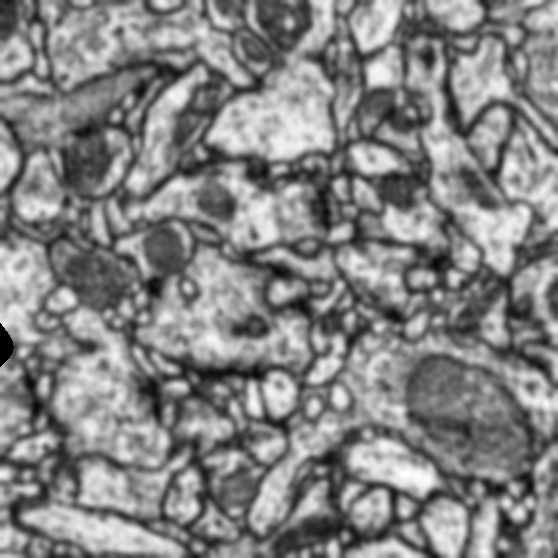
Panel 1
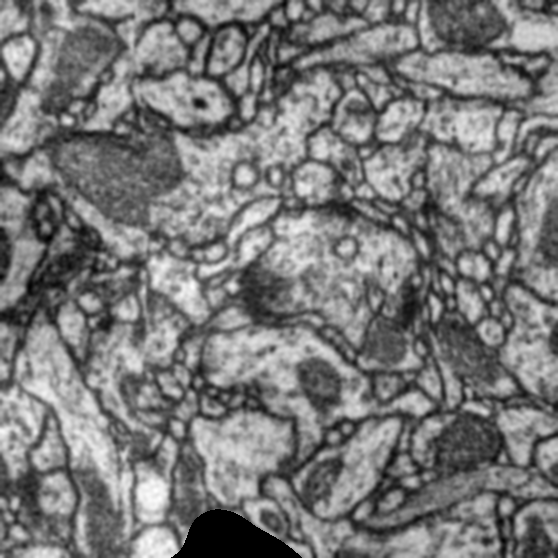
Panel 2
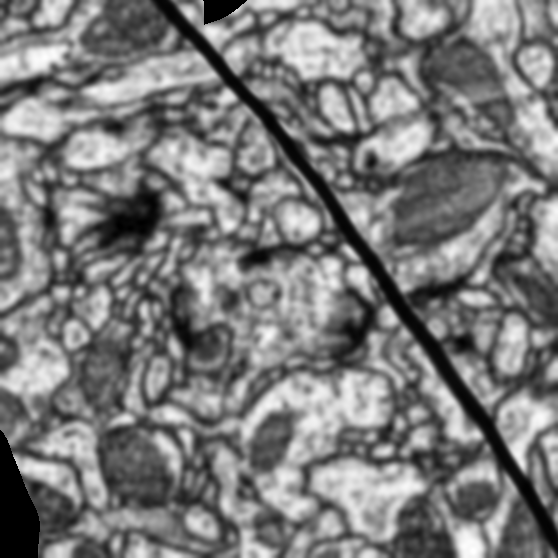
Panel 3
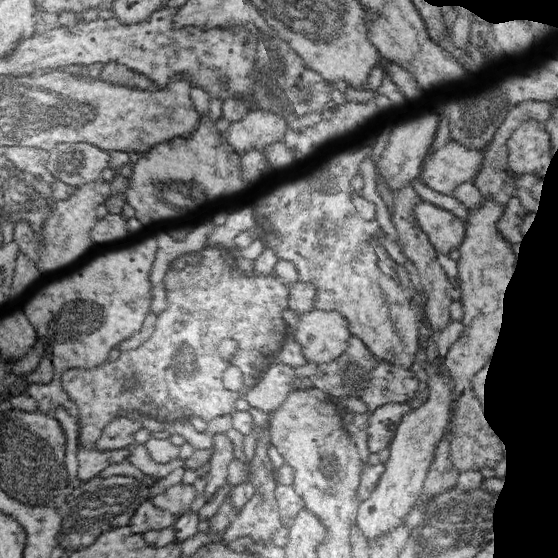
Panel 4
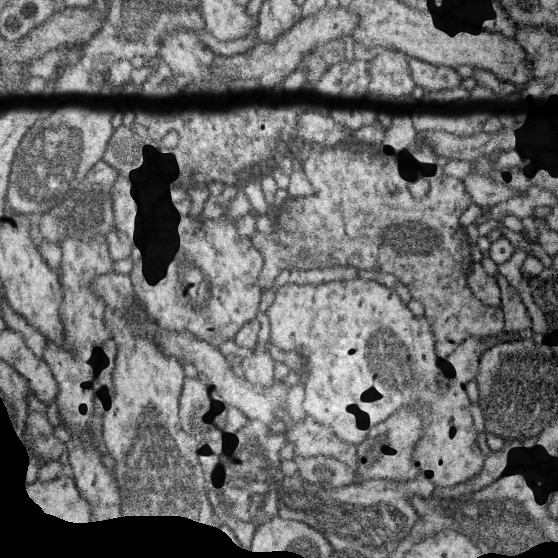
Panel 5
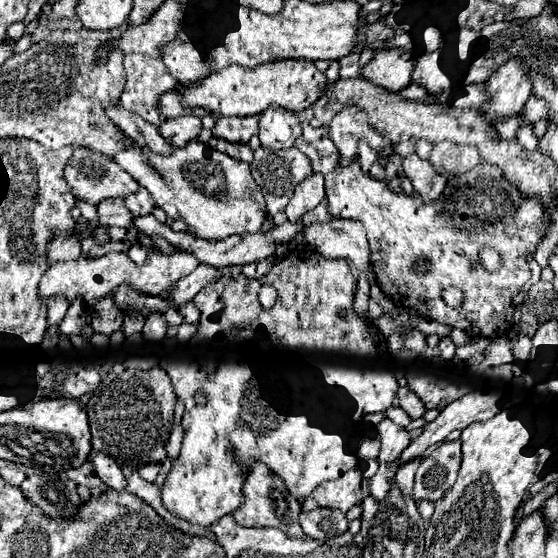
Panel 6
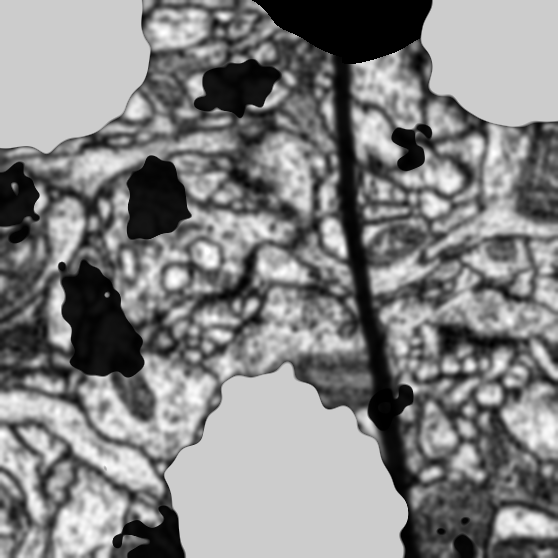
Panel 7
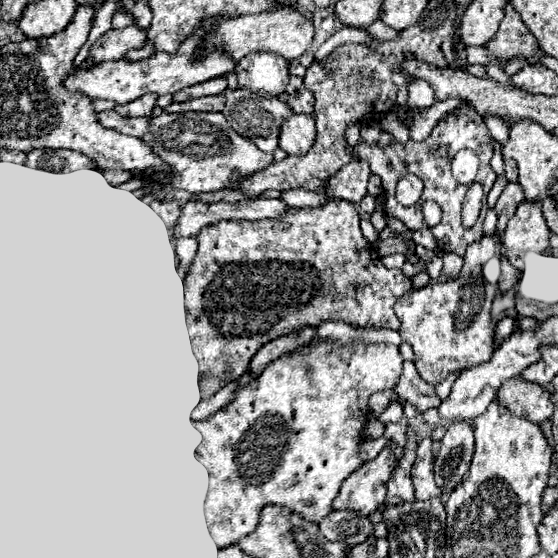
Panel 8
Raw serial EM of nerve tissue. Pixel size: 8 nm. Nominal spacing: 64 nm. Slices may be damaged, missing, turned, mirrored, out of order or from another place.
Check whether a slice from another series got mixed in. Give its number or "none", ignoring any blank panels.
none

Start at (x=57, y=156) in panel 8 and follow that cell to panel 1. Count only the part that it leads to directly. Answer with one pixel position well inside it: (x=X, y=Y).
(x=134, y=492)

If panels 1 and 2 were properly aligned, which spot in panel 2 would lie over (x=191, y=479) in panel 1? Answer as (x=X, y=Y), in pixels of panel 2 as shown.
(x=397, y=132)

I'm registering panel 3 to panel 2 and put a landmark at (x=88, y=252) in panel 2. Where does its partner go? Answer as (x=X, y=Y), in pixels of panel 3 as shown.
(x=491, y=268)

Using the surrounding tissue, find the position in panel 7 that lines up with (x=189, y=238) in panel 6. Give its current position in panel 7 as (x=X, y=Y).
(x=399, y=293)

